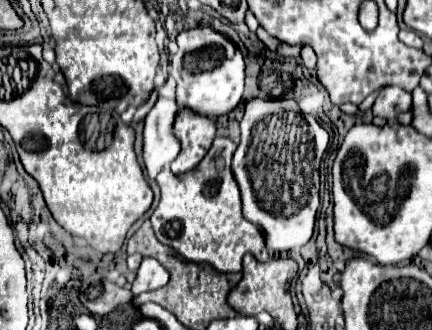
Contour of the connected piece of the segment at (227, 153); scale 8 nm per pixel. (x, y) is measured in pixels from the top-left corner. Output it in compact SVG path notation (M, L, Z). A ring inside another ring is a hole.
M214 138L204 160L190 172L174 174L164 168L156 176L162 198L150 218L154 234L162 244L172 246L188 262L206 262L218 272L240 272L244 254L254 254L260 262L268 260L264 236L242 216L240 190L230 170L234 150L236 144L230 138Z

